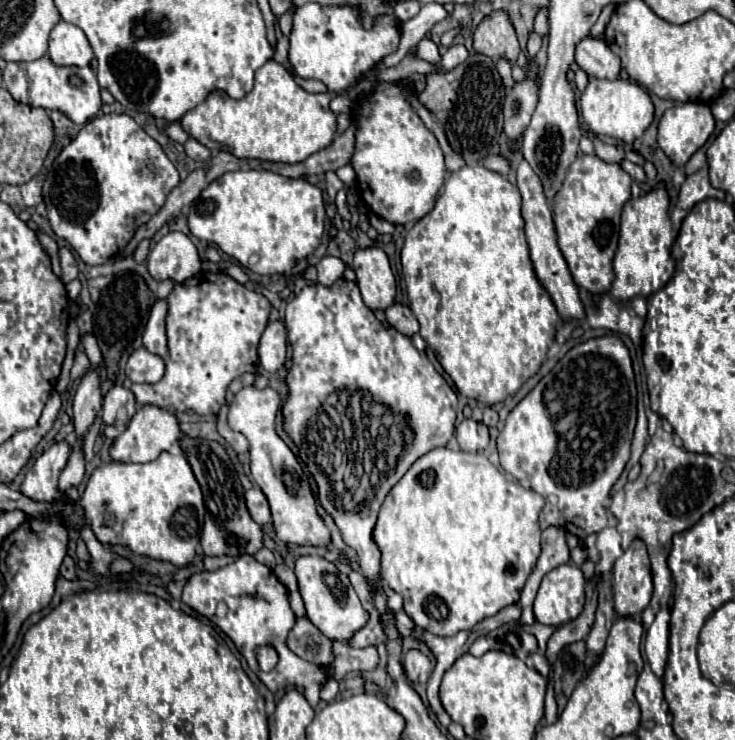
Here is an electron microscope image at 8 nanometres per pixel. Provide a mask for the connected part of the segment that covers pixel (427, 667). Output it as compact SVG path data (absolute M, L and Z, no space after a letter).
M412 649L404 655L402 667L404 667L404 675L408 677L410 683L426 683L432 673L432 661L416 649Z

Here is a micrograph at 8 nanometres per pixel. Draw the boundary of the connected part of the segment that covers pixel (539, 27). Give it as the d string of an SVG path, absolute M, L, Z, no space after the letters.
M540 9L538 15L536 15L536 21L534 21L534 31L542 37L544 33L548 33L548 15L546 15L548 9Z

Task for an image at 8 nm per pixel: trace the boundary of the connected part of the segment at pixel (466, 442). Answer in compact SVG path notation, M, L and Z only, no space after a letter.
M464 419L456 427L456 439L460 443L462 451L482 451L488 447L488 427L484 423L478 423L474 419Z

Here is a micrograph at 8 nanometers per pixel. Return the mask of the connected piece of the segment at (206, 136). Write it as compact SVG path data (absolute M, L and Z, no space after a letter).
M268 61L256 71L254 89L244 99L230 99L222 91L214 91L208 95L204 103L194 107L182 117L182 127L190 137L206 145L210 151L230 151L240 159L260 159L260 161L276 161L276 163L300 163L312 153L326 149L334 141L336 133L336 113L328 107L332 95L312 95L306 93L286 71L284 65L276 61Z

